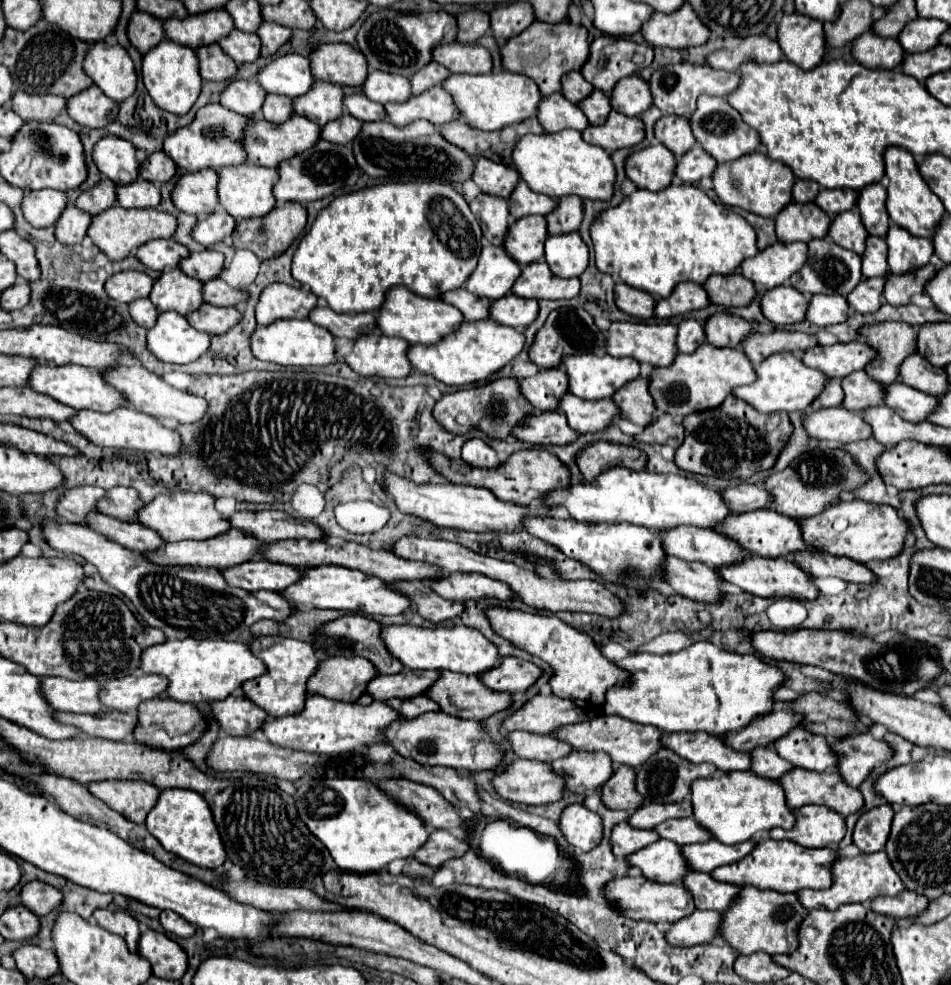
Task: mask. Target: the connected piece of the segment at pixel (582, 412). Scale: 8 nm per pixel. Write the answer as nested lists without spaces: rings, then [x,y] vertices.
[[[566,392],[560,398],[558,410],[566,416],[568,426],[580,434],[604,430],[618,416],[618,408],[610,398],[580,400],[578,396],[572,396],[570,392]]]

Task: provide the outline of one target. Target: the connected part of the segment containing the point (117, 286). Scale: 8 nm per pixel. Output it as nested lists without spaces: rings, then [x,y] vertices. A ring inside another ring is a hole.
[[[124,270],[118,274],[112,274],[106,284],[104,290],[108,292],[108,296],[112,296],[112,300],[118,302],[132,302],[136,298],[146,298],[152,290],[152,278],[146,272],[138,272],[138,270]]]

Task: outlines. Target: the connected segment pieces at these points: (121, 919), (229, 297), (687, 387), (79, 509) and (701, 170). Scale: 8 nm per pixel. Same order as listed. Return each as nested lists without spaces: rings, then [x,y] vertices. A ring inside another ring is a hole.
[[[98,908],[98,910],[94,912],[94,918],[96,918],[96,922],[98,922],[104,930],[122,936],[122,938],[126,940],[128,948],[130,948],[132,952],[136,952],[136,944],[138,944],[138,938],[140,938],[140,928],[138,928],[138,922],[134,920],[134,916],[130,916],[130,914],[124,912],[124,910],[112,912],[112,910]]]
[[[212,278],[202,284],[202,296],[214,306],[236,306],[244,304],[244,292],[230,288],[222,278]]]
[[[708,342],[700,344],[692,354],[678,354],[670,366],[654,368],[650,372],[650,396],[654,398],[656,412],[670,416],[688,416],[700,410],[716,408],[730,396],[732,388],[756,380],[750,360],[740,348],[716,348]]]
[[[74,488],[58,502],[58,514],[70,524],[86,524],[90,512],[96,512],[96,502],[106,496],[102,488]]]
[[[694,144],[684,156],[678,158],[676,162],[676,170],[674,174],[686,182],[686,184],[694,184],[696,180],[704,178],[704,176],[712,176],[714,168],[716,168],[716,160],[712,160],[712,156],[708,156],[700,144]]]

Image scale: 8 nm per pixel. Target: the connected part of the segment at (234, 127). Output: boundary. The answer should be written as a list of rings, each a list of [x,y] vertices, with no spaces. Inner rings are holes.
[[[206,104],[196,112],[192,124],[178,128],[166,136],[164,152],[180,170],[186,172],[196,172],[200,168],[216,170],[222,166],[236,166],[246,160],[244,148],[240,148],[240,132],[244,132],[244,124],[248,124],[246,116],[236,116],[220,104]]]

